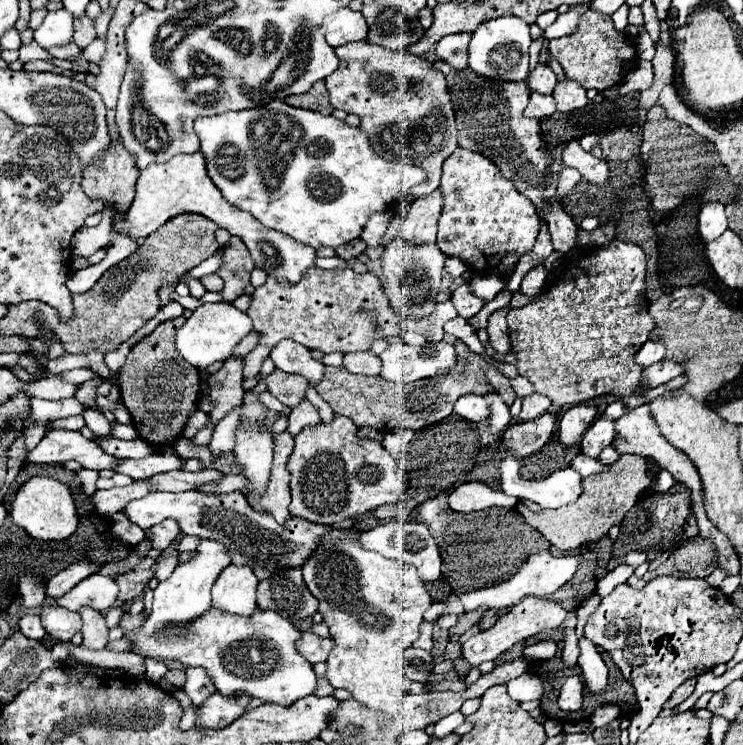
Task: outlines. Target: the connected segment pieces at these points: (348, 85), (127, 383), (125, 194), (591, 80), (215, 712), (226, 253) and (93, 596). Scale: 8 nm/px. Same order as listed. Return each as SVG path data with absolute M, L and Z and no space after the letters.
M367 41L345 43L335 53L341 61L339 69L325 79L331 105L361 119L359 127L367 133L377 155L417 165L427 173L421 185L413 185L415 197L433 193L439 187L445 157L457 149L457 125L445 77L423 57L393 53Z
M185 317L161 323L151 335L135 343L127 355L125 365L117 373L121 401L133 417L139 437L153 445L165 445L177 439L191 415L197 409L201 375L189 365L175 347L175 333L185 323Z
M117 139L105 149L101 165L93 165L93 169L85 173L81 185L89 197L101 197L103 201L113 203L113 211L125 211L133 199L137 177L139 169L133 155L121 145L121 139Z
M593 9L581 15L575 33L553 39L549 43L549 53L561 63L567 77L579 81L585 89L593 87L597 91L619 85L631 71L631 67L637 63L635 43L631 43L625 33L619 33L613 27L611 17L601 17L601 13L593 13Z
M213 693L199 709L197 727L223 729L225 725L231 725L245 713L251 699L253 697L245 697L245 693L241 693L241 697L223 697L221 693Z
M231 237L229 243L223 245L221 257L223 257L223 263L217 269L217 275L225 281L221 295L225 301L231 303L249 285L249 273L253 271L255 263L253 263L245 243L239 237Z
M95 573L87 579L83 579L79 585L75 585L69 593L57 597L57 605L69 609L69 611L79 611L81 607L91 607L99 613L105 613L109 607L115 605L117 601L119 587L111 577L105 577L101 573Z

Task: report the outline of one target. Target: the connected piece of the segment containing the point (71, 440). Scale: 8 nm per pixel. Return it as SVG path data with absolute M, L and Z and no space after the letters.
M51 429L35 449L31 449L25 457L27 463L45 463L45 465L61 465L65 461L79 461L85 469L109 469L117 461L117 457L101 451L91 439L85 439L79 431L69 429Z

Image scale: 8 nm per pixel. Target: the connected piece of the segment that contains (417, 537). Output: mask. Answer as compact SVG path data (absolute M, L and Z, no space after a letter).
M389 521L389 523L381 523L371 531L363 531L359 535L359 541L365 549L369 551L377 551L383 557L389 559L399 559L405 561L409 565L415 565L419 571L419 577L429 583L429 581L437 581L441 577L441 553L439 547L435 543L435 539L431 537L429 529L421 523L413 523L413 521Z

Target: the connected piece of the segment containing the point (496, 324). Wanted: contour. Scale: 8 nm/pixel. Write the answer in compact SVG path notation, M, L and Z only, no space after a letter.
M507 305L503 309L497 309L489 317L489 323L487 323L489 343L493 345L493 349L495 349L495 361L499 361L499 363L505 363L503 357L511 351L509 337L507 337L507 325L505 325L505 315L509 313L509 309L511 309L511 305Z

